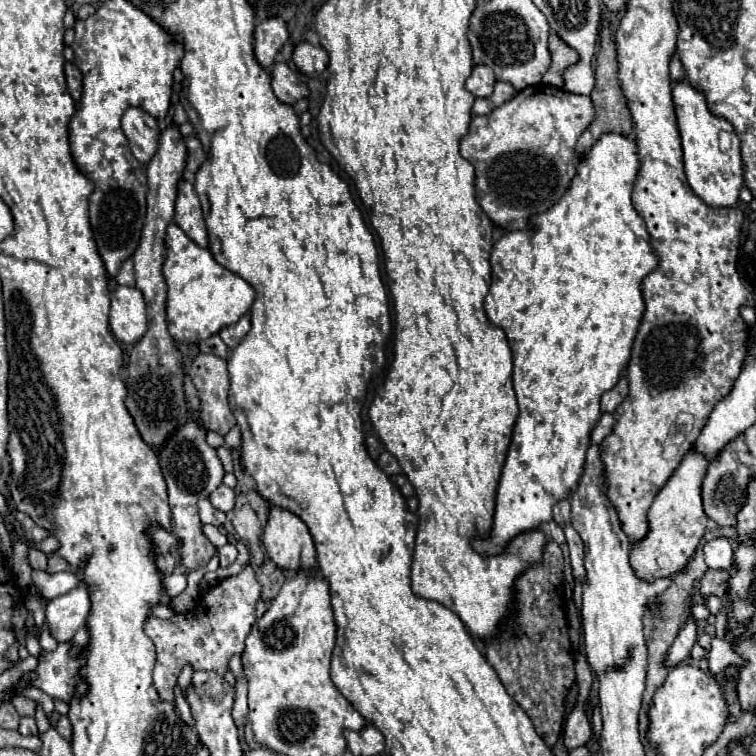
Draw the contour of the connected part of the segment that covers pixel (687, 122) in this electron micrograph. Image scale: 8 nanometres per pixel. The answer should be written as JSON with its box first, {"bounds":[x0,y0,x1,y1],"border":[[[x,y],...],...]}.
{"bounds":[673,82,745,208],"border":[[[689,82],[673,84],[673,102],[683,142],[684,172],[691,190],[711,208],[737,208],[745,168],[733,126],[723,118],[713,116],[707,110],[705,96],[689,86]]]}

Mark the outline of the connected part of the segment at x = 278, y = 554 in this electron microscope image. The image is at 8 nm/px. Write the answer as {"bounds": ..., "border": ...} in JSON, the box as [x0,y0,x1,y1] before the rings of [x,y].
{"bounds":[263,508,315,570],"border":[[[271,508],[269,522],[263,534],[263,546],[269,560],[275,562],[279,570],[315,570],[315,546],[313,538],[295,514]]]}

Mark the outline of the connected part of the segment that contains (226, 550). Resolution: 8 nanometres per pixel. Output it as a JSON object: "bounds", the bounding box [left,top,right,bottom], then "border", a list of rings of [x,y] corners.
{"bounds":[217,544,237,568],"border":[[[225,544],[223,548],[217,550],[217,556],[219,556],[219,560],[221,560],[221,568],[227,568],[227,566],[231,566],[231,564],[235,562],[235,558],[237,558],[237,548],[235,548],[233,544]]]}

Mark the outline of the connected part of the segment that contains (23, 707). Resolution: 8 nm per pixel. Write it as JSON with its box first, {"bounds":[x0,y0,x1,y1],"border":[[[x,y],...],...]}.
{"bounds":[13,696,35,714],"border":[[[15,696],[13,706],[19,714],[33,714],[35,712],[35,702],[31,698],[25,698],[25,696]]]}

